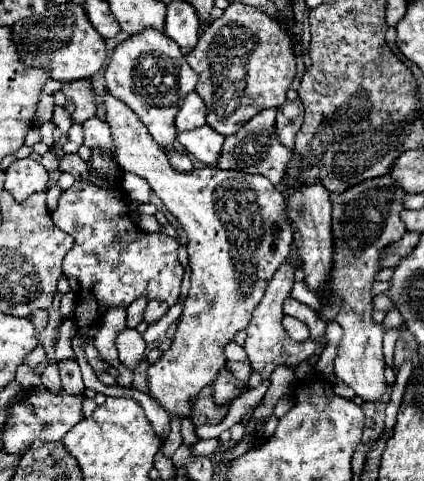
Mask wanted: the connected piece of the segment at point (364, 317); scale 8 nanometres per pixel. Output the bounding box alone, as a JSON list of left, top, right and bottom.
[329,176,407,402]

